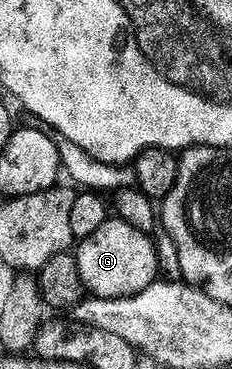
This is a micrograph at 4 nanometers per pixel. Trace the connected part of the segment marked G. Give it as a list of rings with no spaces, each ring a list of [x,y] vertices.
[[[118,219],[101,223],[93,235],[82,238],[74,246],[73,252],[84,286],[97,297],[131,297],[149,287],[161,269],[154,240],[137,231],[137,227]]]

